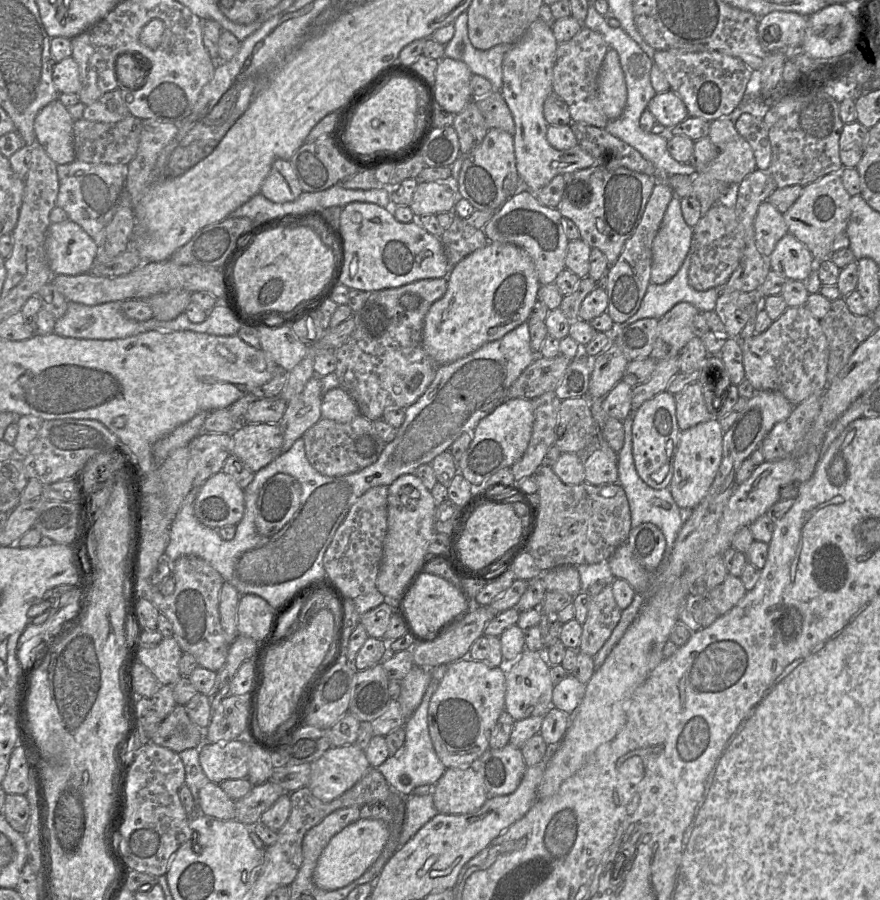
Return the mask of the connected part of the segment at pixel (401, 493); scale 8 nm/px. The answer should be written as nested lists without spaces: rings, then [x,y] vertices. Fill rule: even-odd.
[[[404,474],[388,486],[387,498],[387,533],[383,544],[383,555],[376,580],[376,588],[386,597],[386,601],[398,602],[406,586],[428,560],[428,546],[434,529],[434,516],[436,504],[434,498],[415,474]]]

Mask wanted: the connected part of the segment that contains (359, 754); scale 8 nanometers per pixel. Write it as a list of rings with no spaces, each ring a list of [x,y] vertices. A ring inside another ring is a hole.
[[[355,744],[331,747],[311,763],[307,787],[328,803],[351,789],[370,768],[365,751]]]

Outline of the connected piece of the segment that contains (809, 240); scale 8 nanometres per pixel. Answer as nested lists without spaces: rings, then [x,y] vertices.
[[[831,173],[803,187],[802,194],[783,213],[788,233],[796,237],[811,252],[815,262],[831,260],[831,247],[835,238],[846,233],[850,218],[850,198],[839,173]]]

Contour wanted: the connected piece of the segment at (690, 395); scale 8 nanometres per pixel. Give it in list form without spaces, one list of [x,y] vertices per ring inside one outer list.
[[[698,382],[692,383],[674,395],[676,416],[681,431],[687,430],[712,418],[707,410],[702,389]]]

